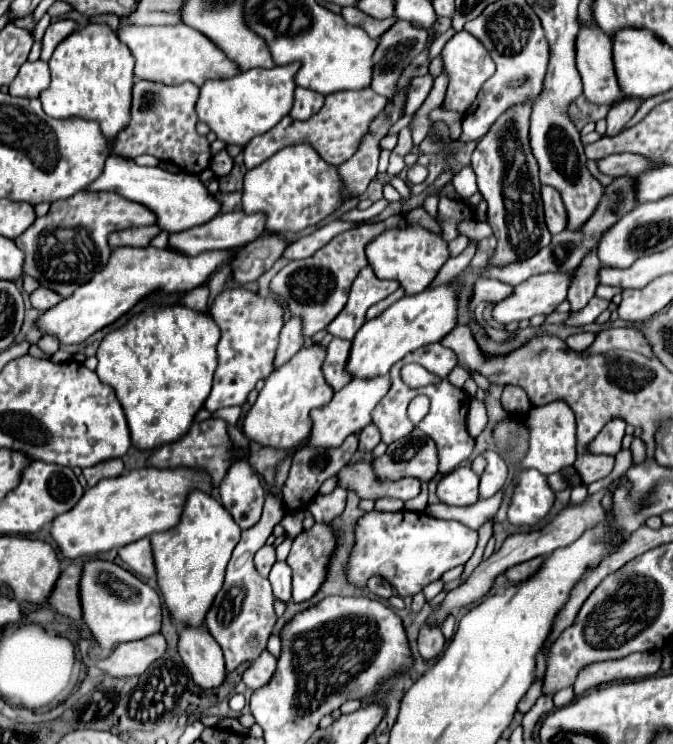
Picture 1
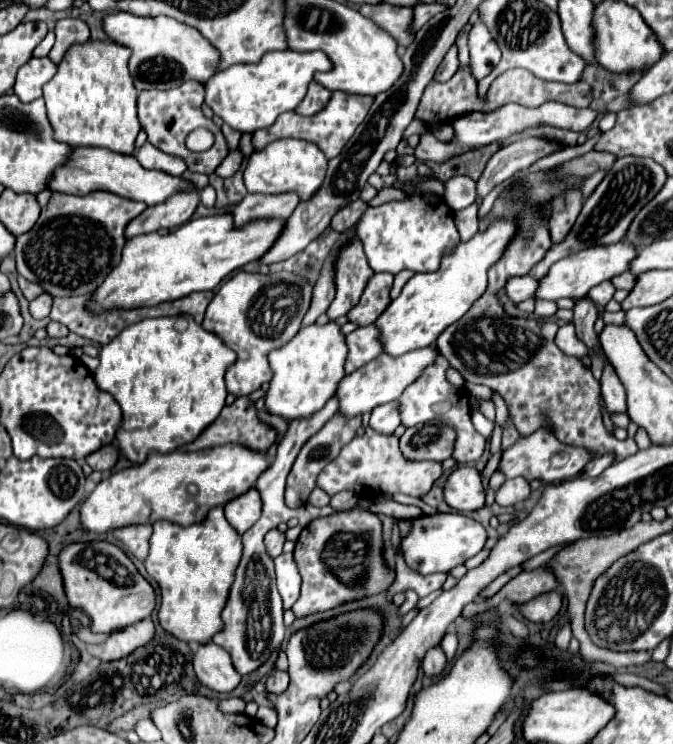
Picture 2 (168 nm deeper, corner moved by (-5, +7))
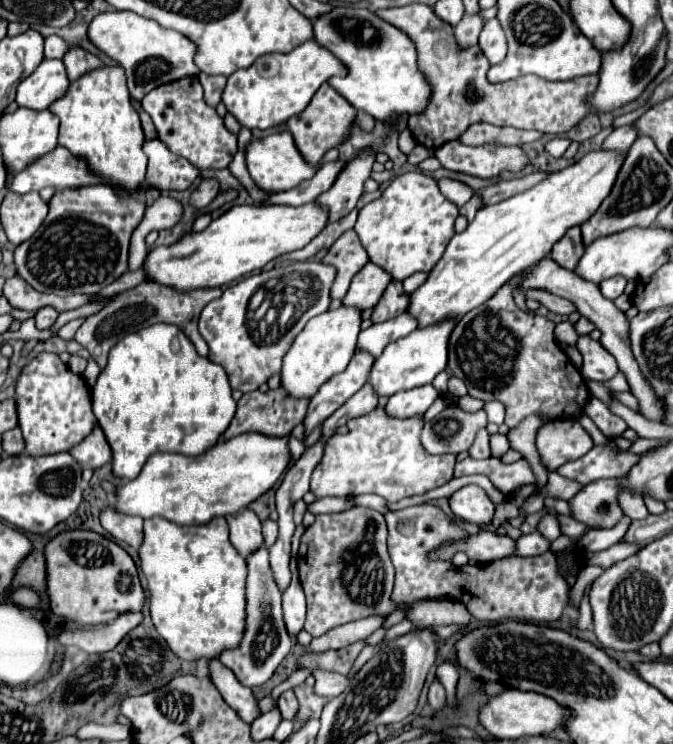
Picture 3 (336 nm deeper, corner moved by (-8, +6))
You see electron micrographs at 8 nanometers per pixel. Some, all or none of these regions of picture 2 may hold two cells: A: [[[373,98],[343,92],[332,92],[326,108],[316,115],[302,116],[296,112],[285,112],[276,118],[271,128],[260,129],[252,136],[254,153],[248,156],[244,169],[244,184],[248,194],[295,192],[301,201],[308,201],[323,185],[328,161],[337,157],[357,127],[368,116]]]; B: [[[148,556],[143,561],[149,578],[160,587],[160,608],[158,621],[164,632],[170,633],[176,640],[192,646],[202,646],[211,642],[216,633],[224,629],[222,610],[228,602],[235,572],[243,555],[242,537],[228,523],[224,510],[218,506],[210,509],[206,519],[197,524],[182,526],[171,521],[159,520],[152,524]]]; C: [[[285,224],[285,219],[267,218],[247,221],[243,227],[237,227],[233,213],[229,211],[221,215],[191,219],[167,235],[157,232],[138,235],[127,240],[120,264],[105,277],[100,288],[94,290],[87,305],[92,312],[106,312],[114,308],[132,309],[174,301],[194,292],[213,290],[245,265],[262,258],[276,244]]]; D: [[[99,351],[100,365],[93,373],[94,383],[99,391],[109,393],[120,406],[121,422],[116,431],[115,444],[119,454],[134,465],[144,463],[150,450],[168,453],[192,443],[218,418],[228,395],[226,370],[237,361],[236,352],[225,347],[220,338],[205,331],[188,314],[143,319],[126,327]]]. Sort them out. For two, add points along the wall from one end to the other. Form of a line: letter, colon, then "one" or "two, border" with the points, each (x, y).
A: two, border (254, 150), (262, 148), (278, 138), (293, 137), (307, 140), (314, 144), (329, 159)
B: one
C: one
D: one

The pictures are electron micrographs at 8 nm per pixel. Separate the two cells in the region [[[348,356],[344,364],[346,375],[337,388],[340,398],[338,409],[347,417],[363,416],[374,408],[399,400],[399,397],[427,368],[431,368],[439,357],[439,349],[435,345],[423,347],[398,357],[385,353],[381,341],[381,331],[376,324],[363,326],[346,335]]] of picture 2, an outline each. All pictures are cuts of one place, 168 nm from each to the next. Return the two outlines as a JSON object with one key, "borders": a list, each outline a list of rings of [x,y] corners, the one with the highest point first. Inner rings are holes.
{"borders":[[[[376,324],[363,326],[346,335],[348,356],[344,364],[346,374],[353,373],[384,352],[381,331]]],[[[429,345],[429,347],[423,347],[398,357],[383,352],[340,380],[337,388],[337,397],[340,398],[339,411],[344,412],[347,417],[363,416],[384,403],[399,400],[404,390],[412,385],[425,369],[435,364],[437,357],[439,357],[439,349],[435,345]]]]}

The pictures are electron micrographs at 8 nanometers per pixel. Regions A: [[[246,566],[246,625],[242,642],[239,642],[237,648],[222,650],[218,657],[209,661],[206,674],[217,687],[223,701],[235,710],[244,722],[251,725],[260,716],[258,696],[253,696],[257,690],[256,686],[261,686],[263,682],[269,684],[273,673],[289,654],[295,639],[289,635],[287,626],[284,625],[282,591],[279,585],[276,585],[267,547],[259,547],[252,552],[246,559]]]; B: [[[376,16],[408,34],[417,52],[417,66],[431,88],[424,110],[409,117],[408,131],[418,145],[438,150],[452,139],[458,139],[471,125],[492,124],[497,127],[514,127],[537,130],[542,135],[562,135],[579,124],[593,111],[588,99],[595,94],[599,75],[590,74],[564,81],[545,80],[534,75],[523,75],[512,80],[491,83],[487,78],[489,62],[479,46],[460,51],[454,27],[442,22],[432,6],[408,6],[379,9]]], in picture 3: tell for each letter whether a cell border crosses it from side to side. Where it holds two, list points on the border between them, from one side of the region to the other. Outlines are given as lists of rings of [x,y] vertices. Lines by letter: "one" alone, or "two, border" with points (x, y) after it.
A: two, border (218, 656), (218, 660), (234, 674), (241, 684), (247, 685), (254, 690)
B: one

